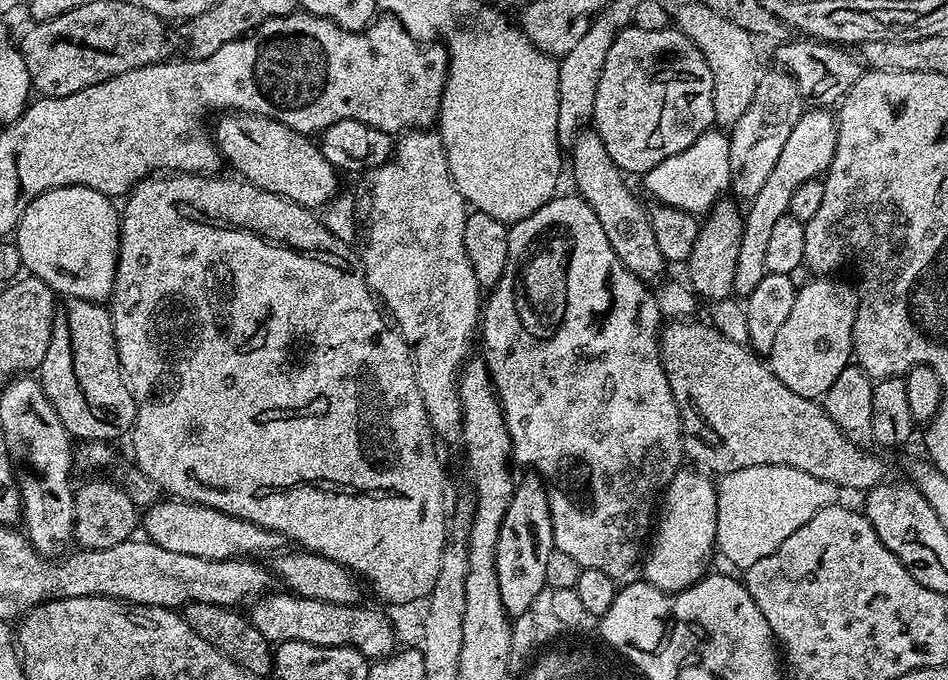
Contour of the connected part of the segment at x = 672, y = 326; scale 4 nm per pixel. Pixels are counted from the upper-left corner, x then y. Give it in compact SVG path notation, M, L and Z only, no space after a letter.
M696 318L673 320L663 325L660 334L660 357L670 382L670 394L674 394L678 406L684 454L693 465L712 474L723 474L746 466L785 464L805 474L814 474L814 478L822 478L822 482L830 482L840 490L867 490L885 483L883 462L872 450L861 451L850 442L850 438L838 430L830 414L826 414L823 403L794 394L748 344L734 342L711 323L699 324L698 321Z

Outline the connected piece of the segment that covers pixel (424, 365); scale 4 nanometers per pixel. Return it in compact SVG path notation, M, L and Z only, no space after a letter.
M409 130L395 141L394 151L384 164L376 168L369 168L363 173L360 180L360 193L355 193L355 205L363 210L362 216L368 219L368 245L362 251L362 263L364 265L364 277L368 279L368 287L378 297L383 311L390 317L409 348L412 350L412 365L418 382L418 390L422 390L422 402L426 402L426 414L432 423L432 431L441 441L460 440L460 427L462 426L462 406L460 405L460 370L469 359L468 351L472 348L472 336L477 335L478 325L482 320L482 289L478 278L474 278L474 268L470 266L470 258L466 254L466 242L464 231L466 230L466 218L470 211L464 195L458 190L454 178L450 174L450 166L446 158L444 143L436 130Z

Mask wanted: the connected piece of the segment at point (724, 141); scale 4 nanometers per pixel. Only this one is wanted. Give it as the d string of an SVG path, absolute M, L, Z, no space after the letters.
M720 130L702 133L697 140L678 155L658 162L649 172L643 173L644 188L653 196L653 201L668 204L683 212L707 214L729 191L730 178L730 142L728 136Z

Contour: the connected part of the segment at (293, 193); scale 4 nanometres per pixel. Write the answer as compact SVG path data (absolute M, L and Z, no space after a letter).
M224 114L220 118L216 128L214 124L216 146L221 157L227 163L229 160L249 184L313 210L323 209L337 195L338 169L326 162L319 143L311 135L290 130L290 126L265 116Z

